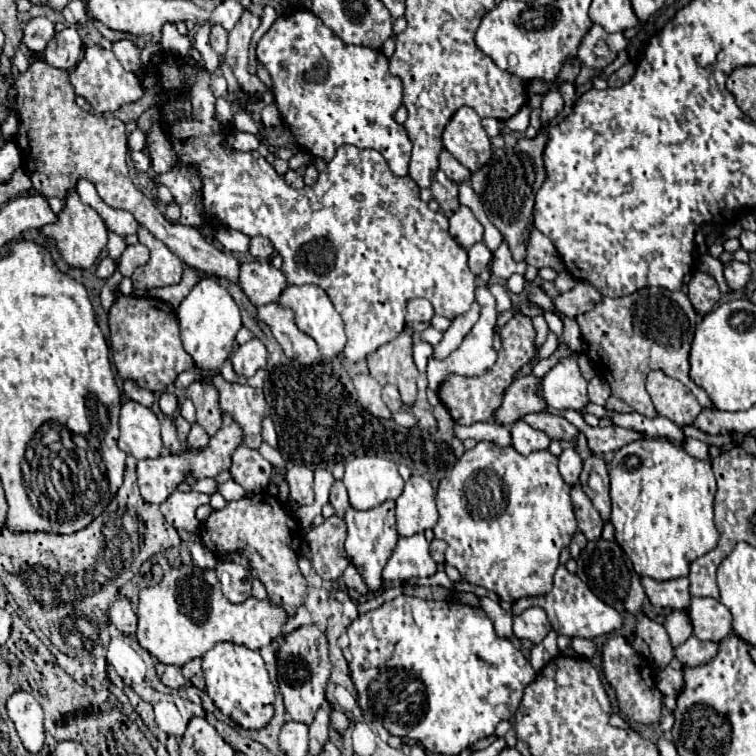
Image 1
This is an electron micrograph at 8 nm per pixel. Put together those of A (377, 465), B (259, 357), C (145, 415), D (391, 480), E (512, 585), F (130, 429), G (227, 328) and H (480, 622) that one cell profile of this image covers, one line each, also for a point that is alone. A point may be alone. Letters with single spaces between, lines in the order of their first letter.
A D
B
C F
E
G
H

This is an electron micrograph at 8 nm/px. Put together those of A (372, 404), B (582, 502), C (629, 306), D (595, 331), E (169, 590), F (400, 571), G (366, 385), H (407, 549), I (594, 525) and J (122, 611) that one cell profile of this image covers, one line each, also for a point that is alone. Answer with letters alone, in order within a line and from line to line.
A G
B I
C D
E
F H
J

